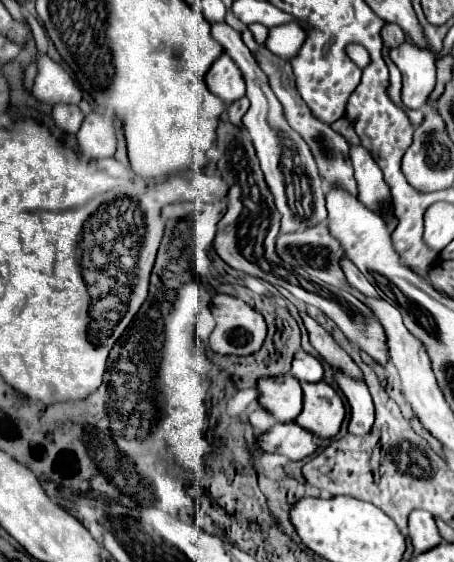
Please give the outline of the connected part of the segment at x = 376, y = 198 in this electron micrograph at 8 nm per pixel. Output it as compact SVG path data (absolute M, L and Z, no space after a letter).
M349 145L351 163L355 167L355 179L359 195L357 199L367 205L373 213L377 213L389 229L395 227L395 217L391 213L391 191L383 179L379 165L373 161L373 155L363 145Z

